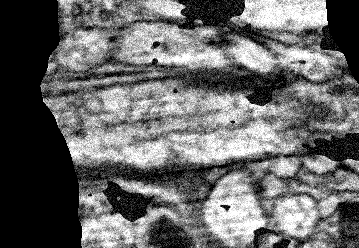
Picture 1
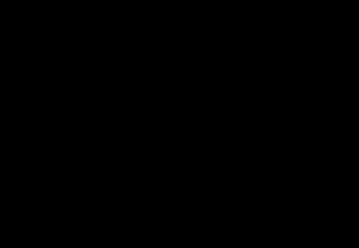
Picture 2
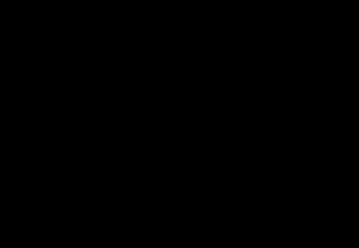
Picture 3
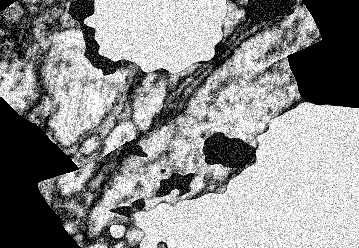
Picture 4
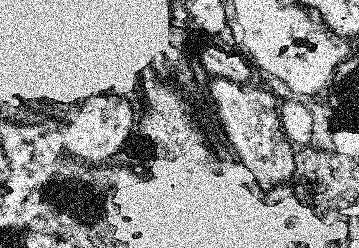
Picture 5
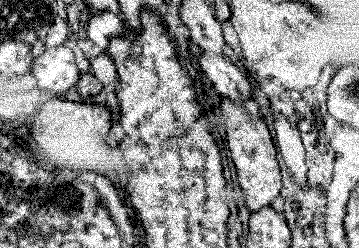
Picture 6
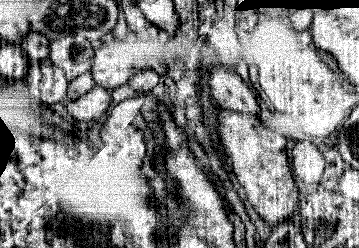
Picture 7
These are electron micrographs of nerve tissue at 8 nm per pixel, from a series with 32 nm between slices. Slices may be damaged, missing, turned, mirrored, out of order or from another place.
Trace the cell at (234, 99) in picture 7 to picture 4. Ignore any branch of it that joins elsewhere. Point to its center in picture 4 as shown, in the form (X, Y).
(152, 92)

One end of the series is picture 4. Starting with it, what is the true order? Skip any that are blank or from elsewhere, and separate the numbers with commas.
4, 6, 1, 5, 7

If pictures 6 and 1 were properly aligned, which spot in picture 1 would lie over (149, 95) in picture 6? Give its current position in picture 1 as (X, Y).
(246, 130)

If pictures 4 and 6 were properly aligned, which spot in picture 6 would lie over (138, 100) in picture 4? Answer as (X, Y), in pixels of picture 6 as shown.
(235, 73)

